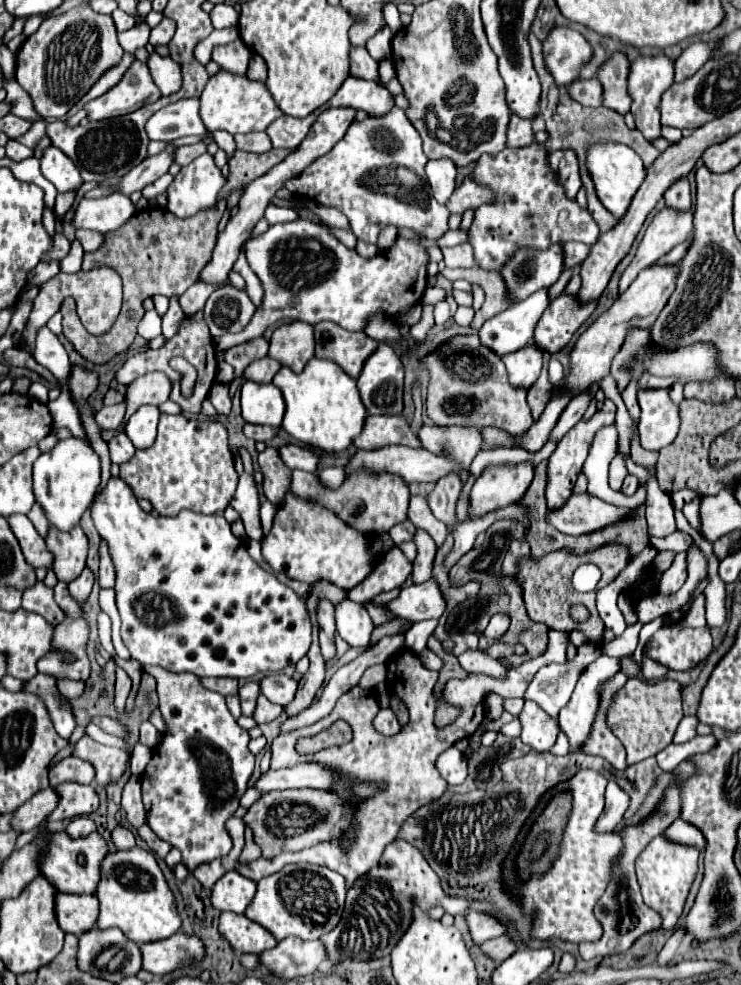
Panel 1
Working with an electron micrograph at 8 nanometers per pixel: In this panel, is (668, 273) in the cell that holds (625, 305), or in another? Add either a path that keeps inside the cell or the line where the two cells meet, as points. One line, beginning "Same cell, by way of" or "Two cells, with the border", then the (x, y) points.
Same cell, by way of (648, 291)

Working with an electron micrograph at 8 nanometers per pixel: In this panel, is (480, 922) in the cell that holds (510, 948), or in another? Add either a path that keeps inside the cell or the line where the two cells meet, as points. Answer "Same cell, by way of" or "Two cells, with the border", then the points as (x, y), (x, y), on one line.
Two cells, with the border (480, 946), (483, 943), (486, 943), (489, 939), (494, 939), (495, 937), (500, 937), (504, 934), (509, 934)

